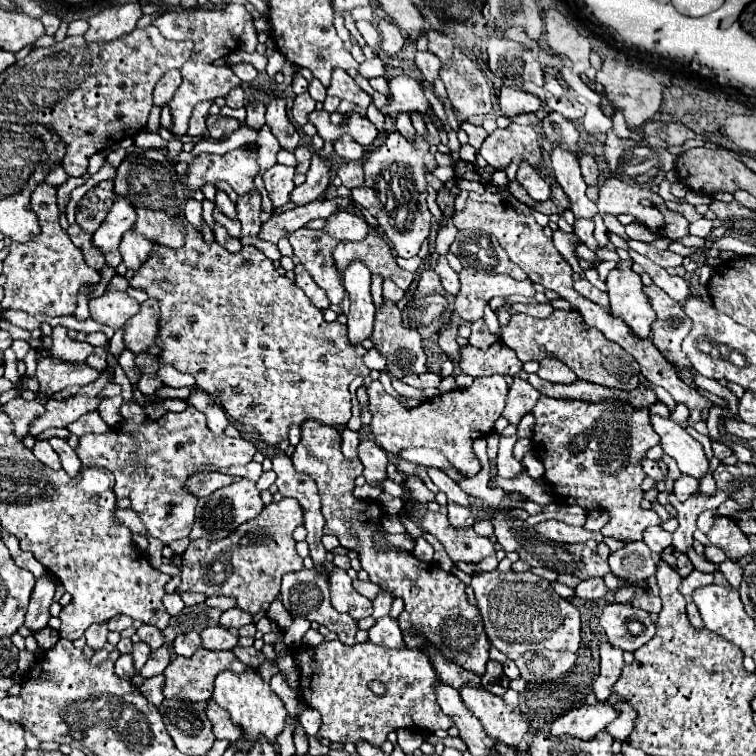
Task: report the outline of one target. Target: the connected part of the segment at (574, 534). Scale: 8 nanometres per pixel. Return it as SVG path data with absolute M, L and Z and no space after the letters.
M542 521L534 527L540 535L552 539L552 541L558 541L558 543L580 543L580 541L588 541L588 539L594 539L594 541L602 541L602 533L598 531L586 531L582 527L572 527L572 525L566 525L562 521Z

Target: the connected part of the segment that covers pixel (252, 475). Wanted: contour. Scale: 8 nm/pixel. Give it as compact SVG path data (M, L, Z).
M250 461L248 465L242 465L242 467L234 467L234 469L224 469L222 473L232 473L232 475L240 475L240 477L246 477L250 481L258 481L260 475L262 475L262 463L256 463L256 461Z

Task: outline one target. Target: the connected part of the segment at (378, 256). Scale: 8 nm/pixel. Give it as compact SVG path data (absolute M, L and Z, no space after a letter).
M368 233L362 241L340 241L334 247L334 263L340 275L352 261L362 261L372 275L390 279L404 291L414 279L414 273L408 273L396 265L388 243L378 233Z

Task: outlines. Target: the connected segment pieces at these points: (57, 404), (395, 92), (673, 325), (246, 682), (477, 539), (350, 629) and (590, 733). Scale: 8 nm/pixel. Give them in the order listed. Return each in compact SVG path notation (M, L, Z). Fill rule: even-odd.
M102 371L100 377L96 381L92 381L90 385L82 387L82 393L72 395L68 399L48 399L44 405L44 415L38 417L38 421L34 419L30 423L30 433L32 437L38 437L42 431L52 429L52 427L66 427L68 423L76 421L78 417L82 417L84 413L96 411L100 405L98 395L104 391L104 387L108 383L114 383L114 379L110 377L108 371Z
M406 75L392 77L388 81L390 85L390 103L384 107L386 115L398 115L398 113L430 113L432 121L438 131L444 131L442 121L436 117L432 105L428 103L422 85L416 79L410 79Z
M656 285L644 287L644 293L652 309L656 311L656 321L652 323L652 333L650 333L652 343L676 369L690 367L690 359L680 347L684 337L690 333L692 327L690 317L684 313L682 305L672 297L668 297L660 287Z
M248 669L242 675L224 671L216 677L214 683L214 695L212 699L230 713L230 719L242 729L242 735L236 743L230 743L232 747L236 747L242 753L248 753L248 749L260 739L266 737L270 743L276 743L276 737L282 733L284 729L284 717L286 717L286 707L282 703L282 699L270 689L270 685L266 685L262 681L262 677L258 675L256 669Z
M426 513L422 517L422 527L432 533L446 549L453 562L484 559L494 553L494 545L488 537L480 537L474 529L456 529L448 523L444 513Z
M302 569L302 571L296 571L296 573L286 573L286 577L282 577L280 599L282 599L284 607L292 613L292 617L304 617L308 621L316 621L316 623L328 627L330 631L338 633L338 639L346 645L356 643L356 639L354 639L356 631L358 631L356 621L348 613L338 613L332 607L328 579L324 575L320 575L316 569Z
M598 703L594 707L582 705L578 709L568 711L560 719L556 719L552 723L550 733L554 737L572 735L572 737L588 741L588 739L594 739L596 733L604 731L616 717L618 717L618 711L608 703Z

